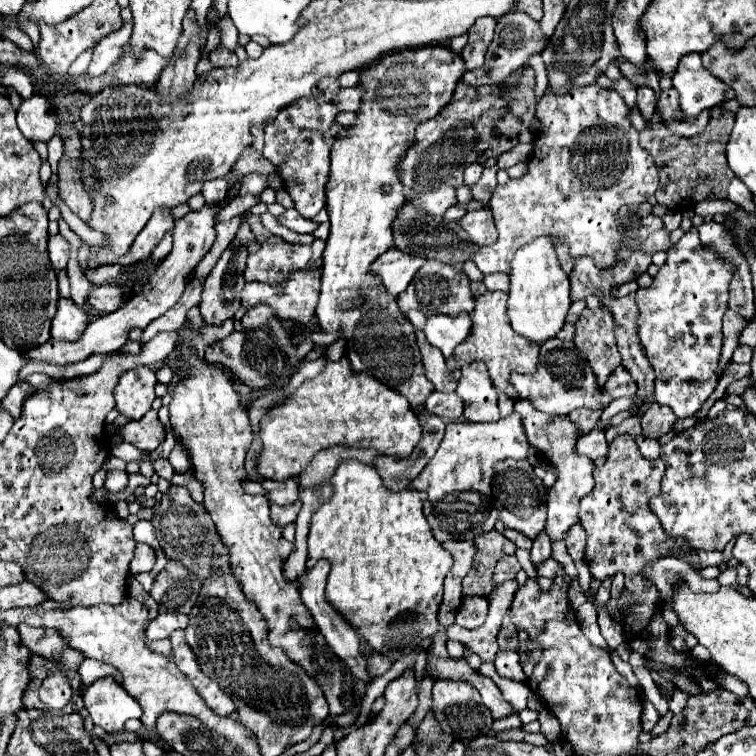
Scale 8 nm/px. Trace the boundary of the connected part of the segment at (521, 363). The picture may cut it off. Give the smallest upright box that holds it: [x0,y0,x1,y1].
[446,274,538,398]

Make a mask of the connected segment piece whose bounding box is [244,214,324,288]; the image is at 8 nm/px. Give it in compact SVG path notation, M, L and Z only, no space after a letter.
M248 214L248 224L252 224L252 232L256 234L256 240L260 242L260 250L248 256L248 264L244 270L244 278L248 282L262 282L272 288L280 288L286 284L288 276L292 272L316 272L320 270L322 264L322 250L324 250L324 240L314 240L312 244L290 244L274 234L270 234L262 224L260 218L254 214Z

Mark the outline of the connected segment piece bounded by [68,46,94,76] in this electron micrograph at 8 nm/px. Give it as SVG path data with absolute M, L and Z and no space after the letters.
M90 46L84 54L80 54L80 56L74 60L74 64L72 64L70 70L68 70L70 76L76 76L76 74L80 74L80 72L86 72L86 68L88 68L88 64L90 64L90 60L92 60L92 50L94 50L94 46Z

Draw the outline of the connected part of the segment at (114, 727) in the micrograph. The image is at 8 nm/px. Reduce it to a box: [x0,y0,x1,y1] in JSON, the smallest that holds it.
[82,676,142,734]

